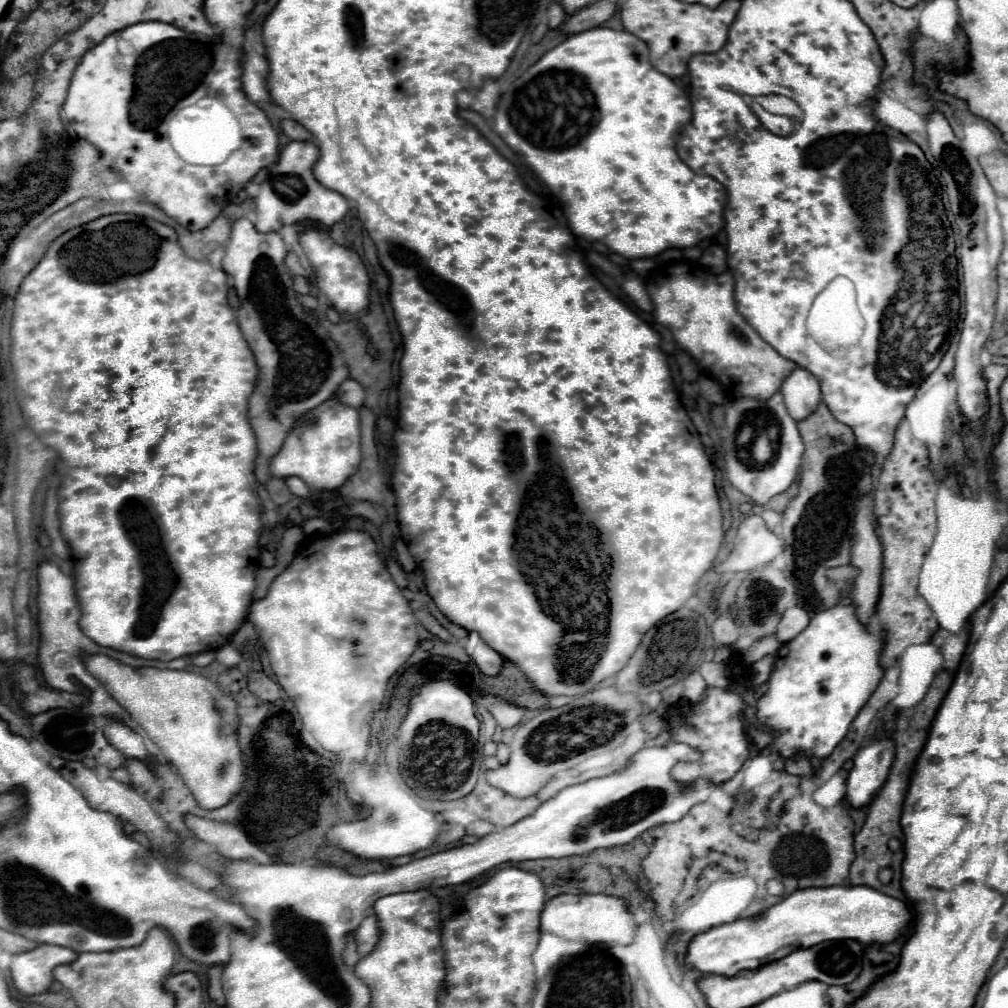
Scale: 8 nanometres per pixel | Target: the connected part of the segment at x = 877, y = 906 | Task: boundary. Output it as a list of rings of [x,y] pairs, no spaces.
[[[832,886],[832,888],[814,888],[814,890],[798,890],[784,898],[780,904],[770,906],[762,916],[758,918],[746,918],[746,920],[734,920],[730,924],[722,924],[716,928],[710,928],[704,934],[698,934],[690,946],[686,964],[690,968],[696,968],[704,974],[738,974],[740,970],[754,970],[758,966],[764,966],[766,962],[774,962],[778,958],[784,958],[792,954],[794,950],[804,950],[810,946],[816,946],[826,940],[838,940],[838,938],[854,938],[862,944],[888,944],[894,942],[898,936],[902,936],[912,922],[912,912],[906,902],[886,896],[870,886]]]

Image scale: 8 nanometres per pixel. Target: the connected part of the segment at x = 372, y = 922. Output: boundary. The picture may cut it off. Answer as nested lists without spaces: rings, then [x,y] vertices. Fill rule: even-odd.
[[[366,916],[362,920],[362,924],[354,930],[354,938],[356,938],[356,946],[358,946],[358,954],[366,956],[370,954],[370,950],[374,950],[376,942],[378,942],[378,922],[374,916]]]

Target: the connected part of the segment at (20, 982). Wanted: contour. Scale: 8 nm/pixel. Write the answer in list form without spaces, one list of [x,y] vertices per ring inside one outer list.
[[[38,944],[34,950],[14,954],[10,974],[14,988],[24,996],[42,994],[54,982],[52,970],[60,964],[70,964],[78,958],[78,952],[64,946]]]

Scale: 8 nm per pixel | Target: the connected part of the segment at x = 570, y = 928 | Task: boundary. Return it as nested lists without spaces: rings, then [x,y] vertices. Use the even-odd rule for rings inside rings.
[[[560,894],[546,902],[542,910],[542,932],[550,932],[568,940],[582,942],[608,942],[618,946],[628,946],[634,940],[634,916],[628,910],[624,898],[608,896],[608,894]]]

